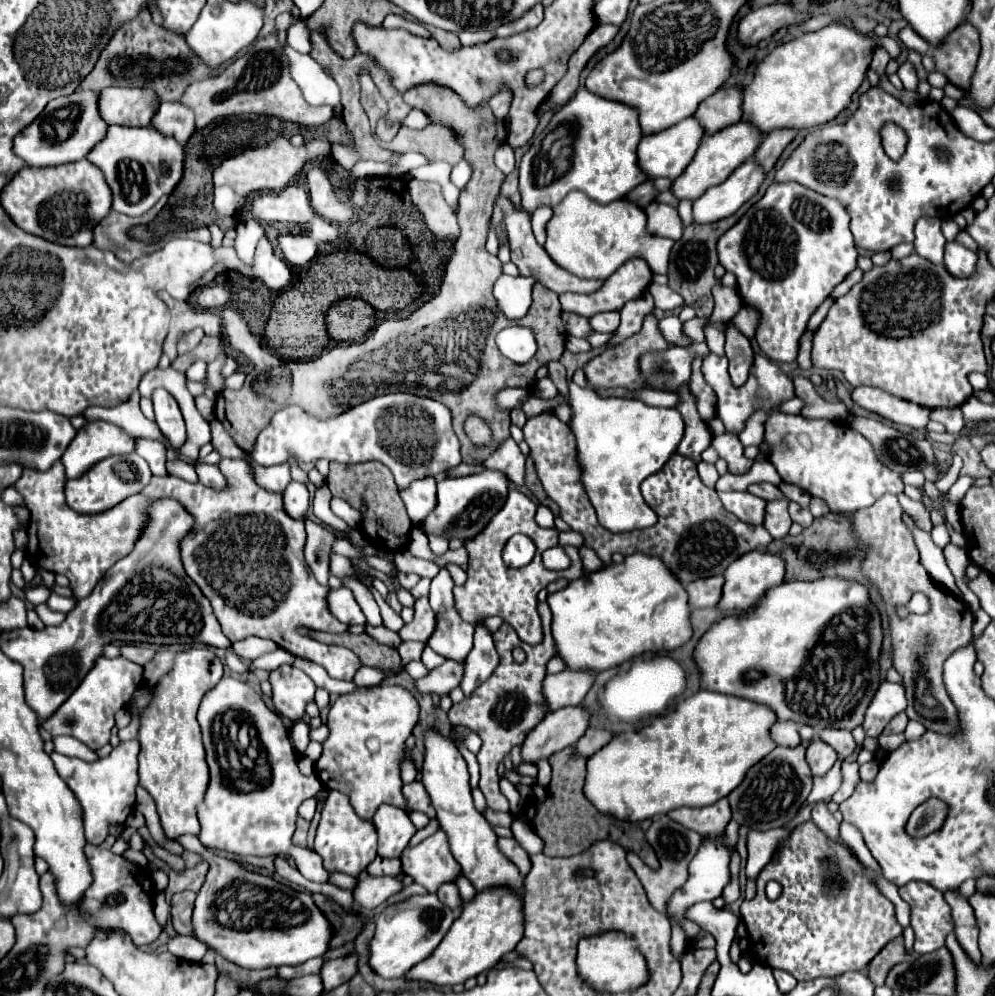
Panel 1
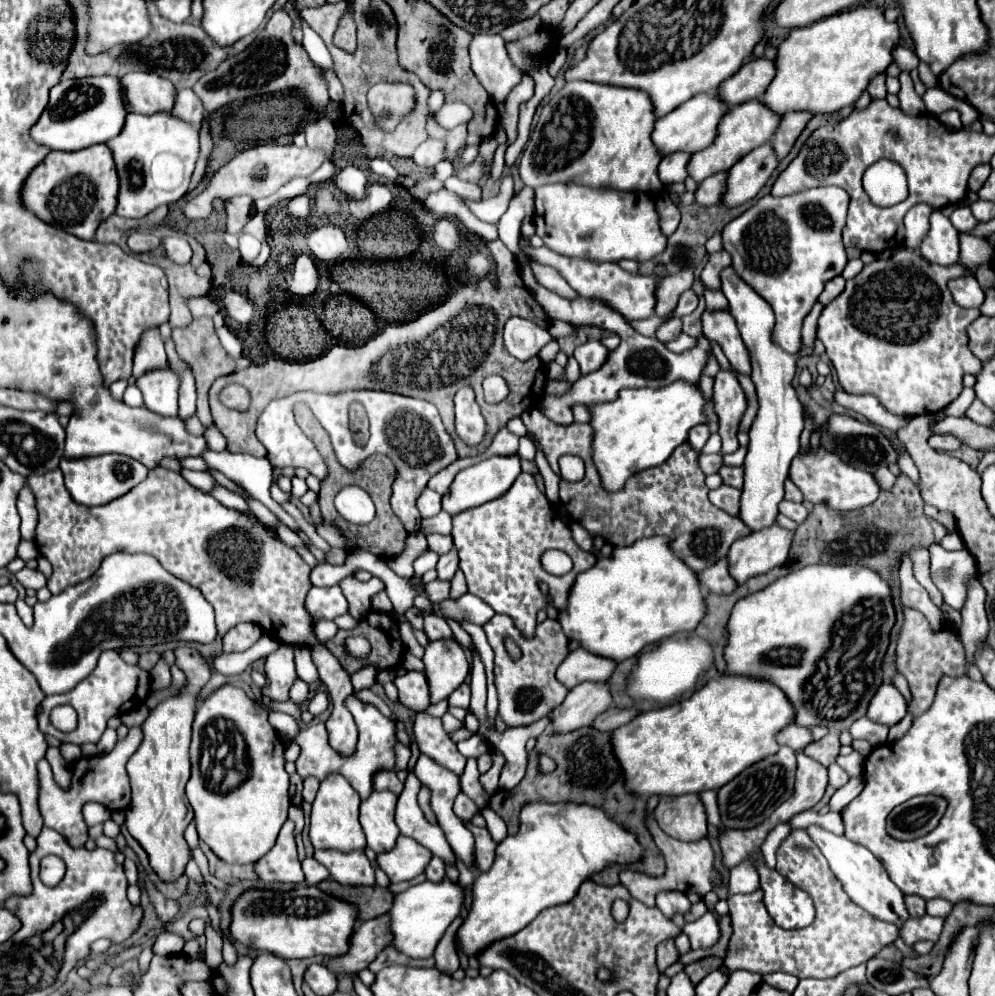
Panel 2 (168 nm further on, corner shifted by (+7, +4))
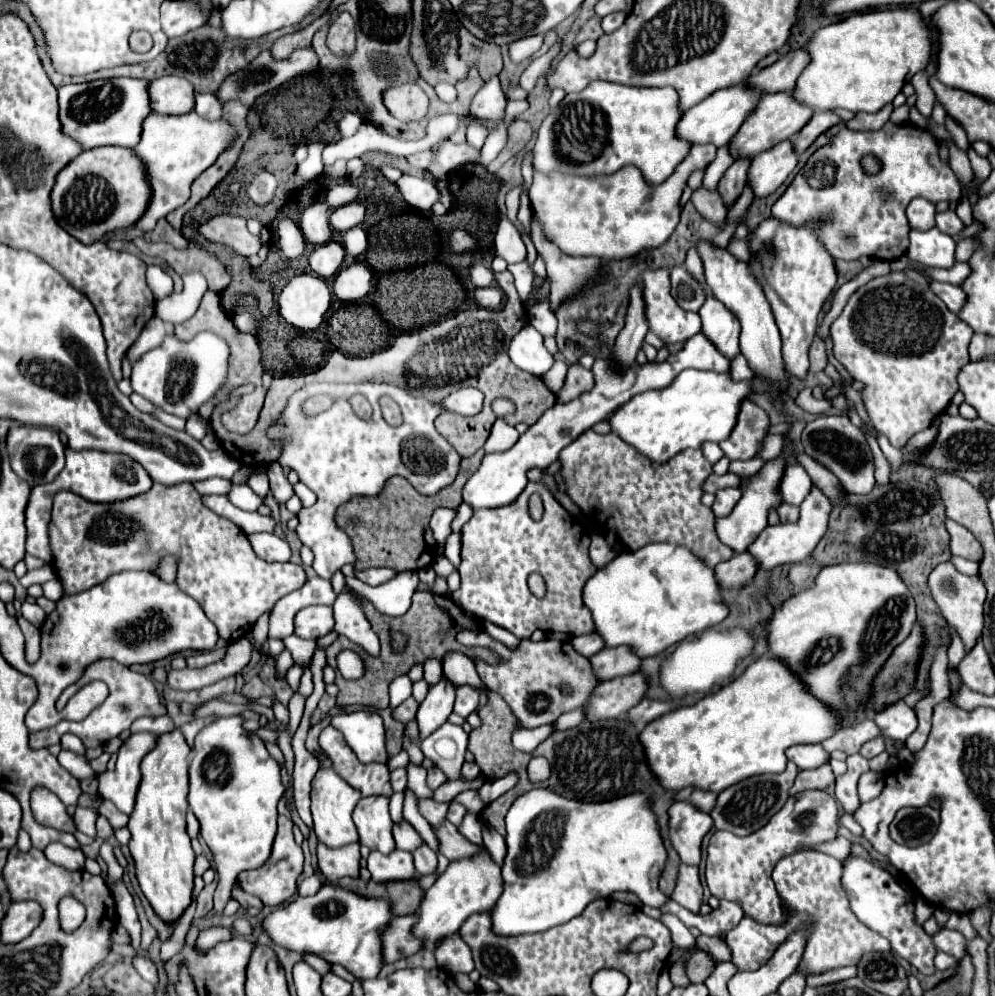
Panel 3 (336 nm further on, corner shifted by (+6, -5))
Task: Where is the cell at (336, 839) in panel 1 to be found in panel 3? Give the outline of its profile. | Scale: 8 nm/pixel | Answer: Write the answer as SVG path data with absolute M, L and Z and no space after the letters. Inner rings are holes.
M319 767L317 769L313 783L311 783L311 815L313 815L315 833L317 833L319 841L323 841L329 847L347 845L349 841L359 841L357 829L351 819L353 805L357 805L359 799L361 799L361 793L357 793L357 789L353 789L347 781L343 781L335 773L333 767Z

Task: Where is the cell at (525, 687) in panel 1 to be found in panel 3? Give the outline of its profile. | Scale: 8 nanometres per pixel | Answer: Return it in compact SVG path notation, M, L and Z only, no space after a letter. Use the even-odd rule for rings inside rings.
M459 631L455 639L465 647L487 647L497 653L497 665L487 665L477 659L477 673L481 681L487 685L487 689L493 689L501 697L505 697L505 701L509 703L515 717L521 721L525 729L553 723L559 715L587 705L589 695L599 685L591 661L579 655L567 641L561 643L557 639L543 639L533 643L529 639L523 639L515 651L509 651L503 643L495 641L483 631Z

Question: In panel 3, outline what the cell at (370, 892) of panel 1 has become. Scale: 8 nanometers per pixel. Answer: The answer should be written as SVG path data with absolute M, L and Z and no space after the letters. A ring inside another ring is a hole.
M319 841L317 845L319 869L329 883L337 883L341 877L359 877L359 843L349 843L339 849L331 849Z

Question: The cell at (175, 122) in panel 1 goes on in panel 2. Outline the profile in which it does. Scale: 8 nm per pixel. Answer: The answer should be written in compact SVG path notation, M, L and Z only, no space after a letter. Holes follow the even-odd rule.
M178 90L170 114L180 120L186 120L188 124L200 124L204 118L204 106L192 90Z

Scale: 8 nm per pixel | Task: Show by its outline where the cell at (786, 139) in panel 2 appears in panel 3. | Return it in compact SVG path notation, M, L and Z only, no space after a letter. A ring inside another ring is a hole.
M815 111L811 121L793 137L793 145L797 149L797 153L801 155L821 133L825 133L829 127L841 123L841 117L831 113L831 111Z

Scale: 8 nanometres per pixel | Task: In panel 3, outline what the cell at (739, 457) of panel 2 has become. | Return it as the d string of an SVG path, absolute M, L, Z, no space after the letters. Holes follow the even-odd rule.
M769 434L763 442L763 447L758 453L758 457L764 460L770 460L777 457L782 450L783 437L782 434Z

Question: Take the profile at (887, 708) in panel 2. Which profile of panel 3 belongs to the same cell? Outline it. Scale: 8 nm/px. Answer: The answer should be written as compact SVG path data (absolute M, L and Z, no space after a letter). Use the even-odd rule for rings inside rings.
M897 701L885 711L877 713L873 721L879 725L881 733L893 741L905 741L917 729L915 709L911 709L903 701Z

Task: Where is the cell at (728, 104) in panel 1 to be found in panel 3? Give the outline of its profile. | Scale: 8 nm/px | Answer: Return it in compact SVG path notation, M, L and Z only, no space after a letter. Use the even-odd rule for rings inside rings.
M805 49L789 51L783 59L765 67L763 71L751 75L747 83L751 87L761 89L763 93L779 93L779 91L793 91L801 71L809 65L809 53Z

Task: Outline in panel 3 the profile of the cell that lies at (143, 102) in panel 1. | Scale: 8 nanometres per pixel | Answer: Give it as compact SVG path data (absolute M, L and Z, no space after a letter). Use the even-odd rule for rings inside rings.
M167 75L149 83L153 109L163 115L183 115L195 107L193 85L181 77Z

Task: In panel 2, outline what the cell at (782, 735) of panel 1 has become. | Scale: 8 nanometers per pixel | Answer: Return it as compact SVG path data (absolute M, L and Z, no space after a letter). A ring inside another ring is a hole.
M788 724L786 728L782 728L776 734L776 740L778 740L780 746L790 746L794 752L802 752L812 742L812 736L810 736L808 728L802 728L802 726L796 726L796 724Z

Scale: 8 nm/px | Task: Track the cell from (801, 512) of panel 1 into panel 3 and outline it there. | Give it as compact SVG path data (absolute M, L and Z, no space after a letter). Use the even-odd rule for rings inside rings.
M781 503L777 511L779 511L779 517L781 517L781 523L795 523L799 519L799 507L795 507L795 505Z

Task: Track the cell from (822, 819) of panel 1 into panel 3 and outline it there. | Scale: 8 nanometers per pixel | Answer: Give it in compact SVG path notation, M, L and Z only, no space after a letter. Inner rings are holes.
M849 857L843 861L843 865L845 865L843 885L845 885L851 909L857 915L857 919L861 923L865 923L869 929L873 929L879 935L883 935L885 939L889 939L891 951L897 953L901 959L909 961L919 973L933 975L935 973L933 959L937 955L937 947L935 947L931 935L927 935L923 931L923 927L915 925L915 915L913 915L915 905L913 905L911 891L903 889L891 873L869 863L863 857Z

